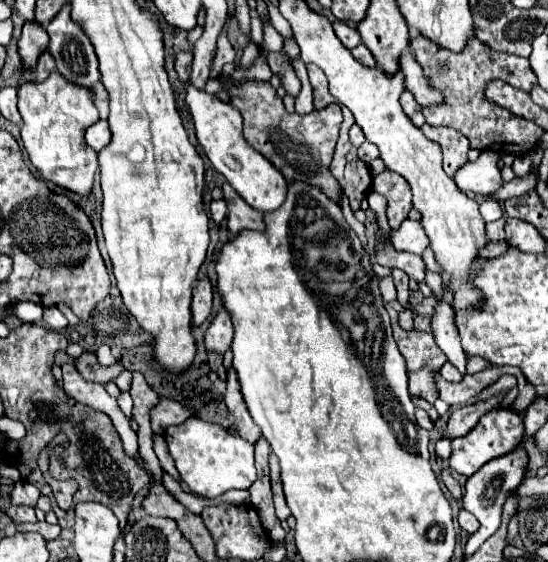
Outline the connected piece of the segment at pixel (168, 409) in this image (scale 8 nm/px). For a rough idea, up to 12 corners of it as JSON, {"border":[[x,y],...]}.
{"border":[[160,397],[150,411],[152,431],[164,433],[180,425],[192,411]]}

